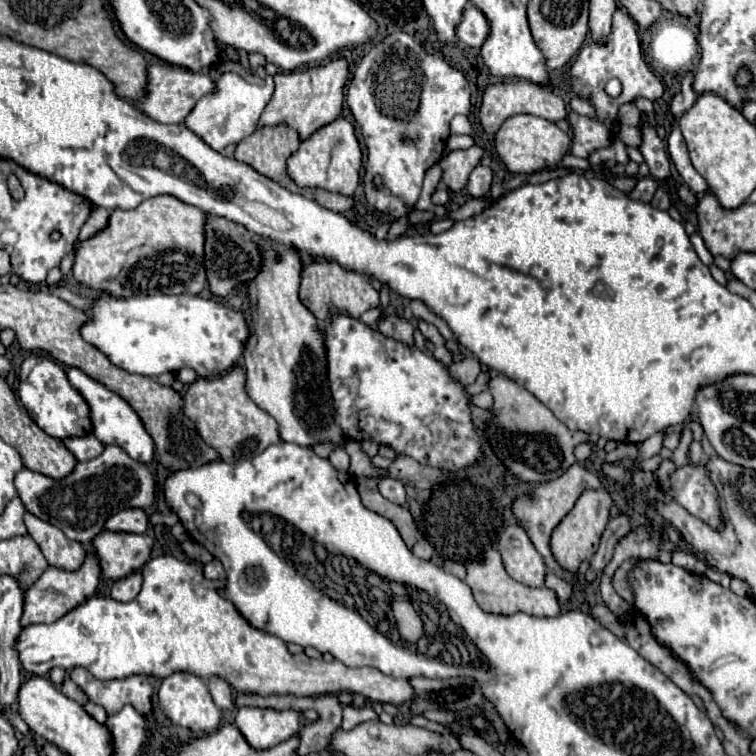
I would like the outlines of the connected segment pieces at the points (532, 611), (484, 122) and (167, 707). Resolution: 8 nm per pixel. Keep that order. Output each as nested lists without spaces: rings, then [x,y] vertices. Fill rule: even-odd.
[[[491,550],[489,554],[485,554],[485,558],[481,562],[469,562],[467,564],[465,584],[471,588],[479,608],[483,612],[489,612],[489,614],[511,616],[511,614],[523,612],[523,614],[537,616],[537,618],[551,618],[551,616],[559,614],[559,602],[557,602],[555,592],[545,588],[545,586],[543,588],[529,588],[529,586],[513,580],[507,574],[497,550]]]
[[[509,80],[503,84],[493,84],[485,90],[479,116],[481,116],[481,126],[487,134],[495,134],[507,118],[517,114],[533,114],[549,122],[559,122],[567,118],[567,108],[565,102],[555,92],[551,92],[549,88],[541,88],[537,84],[529,84],[527,80]]]
[[[175,672],[171,676],[167,676],[161,686],[159,686],[159,708],[163,710],[163,714],[175,724],[175,726],[183,726],[189,728],[191,732],[205,732],[205,734],[213,734],[219,724],[221,724],[221,708],[215,706],[205,682],[199,676],[193,674],[185,674],[185,672]]]

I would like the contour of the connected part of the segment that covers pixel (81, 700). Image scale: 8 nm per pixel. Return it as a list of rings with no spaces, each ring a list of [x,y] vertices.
[[[65,680],[65,682],[63,682],[61,692],[63,692],[65,696],[69,696],[71,700],[75,700],[77,704],[81,704],[81,706],[87,704],[87,696],[85,696],[85,692],[83,692],[75,682],[71,682],[71,680]]]

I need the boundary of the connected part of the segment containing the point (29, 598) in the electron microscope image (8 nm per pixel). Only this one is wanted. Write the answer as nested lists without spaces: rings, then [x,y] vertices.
[[[87,556],[85,564],[77,572],[67,572],[67,570],[57,570],[57,568],[47,568],[47,572],[37,580],[37,584],[29,590],[25,590],[25,602],[23,602],[23,616],[21,616],[21,626],[31,626],[31,624],[51,624],[65,616],[65,612],[77,608],[77,604],[83,604],[99,584],[99,560],[95,556]]]

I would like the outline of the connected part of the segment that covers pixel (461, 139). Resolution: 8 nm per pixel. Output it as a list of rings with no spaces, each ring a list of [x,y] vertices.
[[[450,135],[447,146],[450,150],[468,149],[475,141],[469,135]]]

